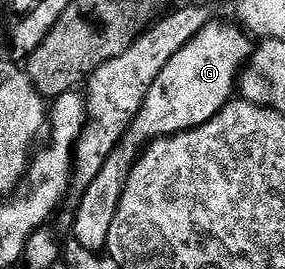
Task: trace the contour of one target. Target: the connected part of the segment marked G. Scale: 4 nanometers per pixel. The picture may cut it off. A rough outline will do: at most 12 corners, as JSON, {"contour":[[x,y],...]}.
{"contour":[[207,23],[162,69],[78,196],[71,236],[108,245],[126,181],[155,139],[206,125],[254,50]]}

